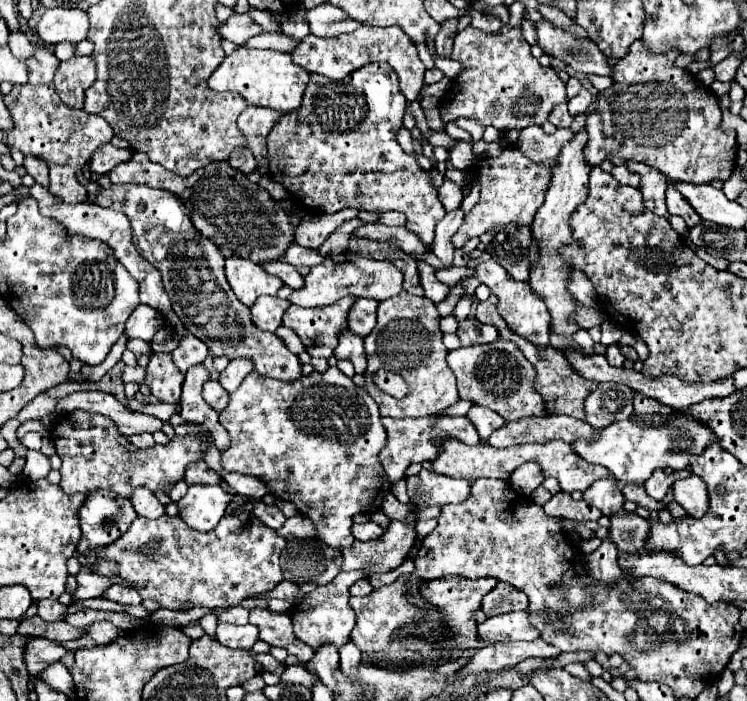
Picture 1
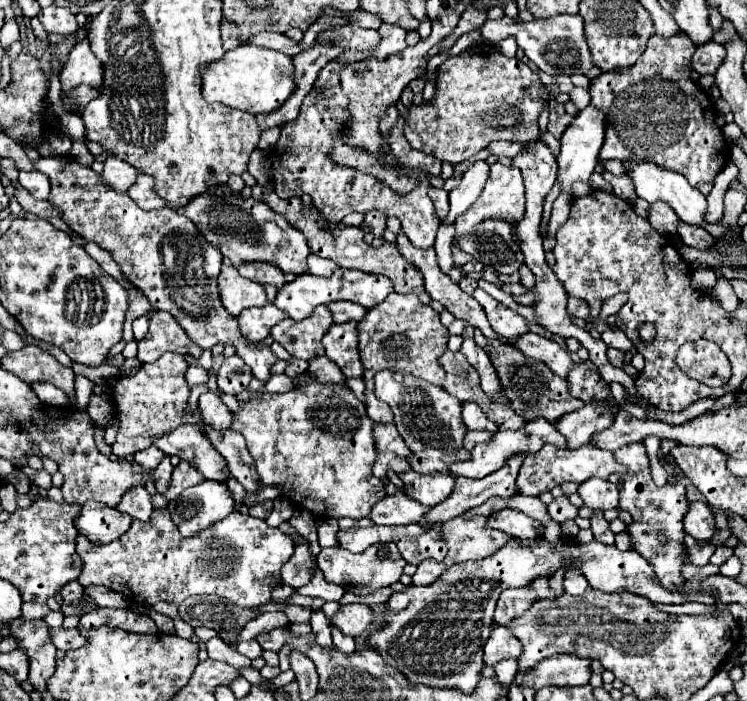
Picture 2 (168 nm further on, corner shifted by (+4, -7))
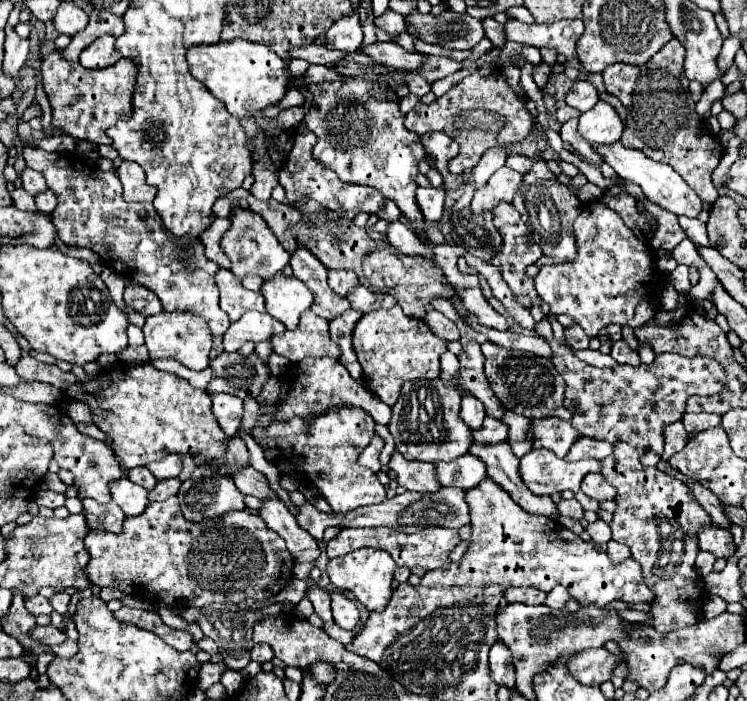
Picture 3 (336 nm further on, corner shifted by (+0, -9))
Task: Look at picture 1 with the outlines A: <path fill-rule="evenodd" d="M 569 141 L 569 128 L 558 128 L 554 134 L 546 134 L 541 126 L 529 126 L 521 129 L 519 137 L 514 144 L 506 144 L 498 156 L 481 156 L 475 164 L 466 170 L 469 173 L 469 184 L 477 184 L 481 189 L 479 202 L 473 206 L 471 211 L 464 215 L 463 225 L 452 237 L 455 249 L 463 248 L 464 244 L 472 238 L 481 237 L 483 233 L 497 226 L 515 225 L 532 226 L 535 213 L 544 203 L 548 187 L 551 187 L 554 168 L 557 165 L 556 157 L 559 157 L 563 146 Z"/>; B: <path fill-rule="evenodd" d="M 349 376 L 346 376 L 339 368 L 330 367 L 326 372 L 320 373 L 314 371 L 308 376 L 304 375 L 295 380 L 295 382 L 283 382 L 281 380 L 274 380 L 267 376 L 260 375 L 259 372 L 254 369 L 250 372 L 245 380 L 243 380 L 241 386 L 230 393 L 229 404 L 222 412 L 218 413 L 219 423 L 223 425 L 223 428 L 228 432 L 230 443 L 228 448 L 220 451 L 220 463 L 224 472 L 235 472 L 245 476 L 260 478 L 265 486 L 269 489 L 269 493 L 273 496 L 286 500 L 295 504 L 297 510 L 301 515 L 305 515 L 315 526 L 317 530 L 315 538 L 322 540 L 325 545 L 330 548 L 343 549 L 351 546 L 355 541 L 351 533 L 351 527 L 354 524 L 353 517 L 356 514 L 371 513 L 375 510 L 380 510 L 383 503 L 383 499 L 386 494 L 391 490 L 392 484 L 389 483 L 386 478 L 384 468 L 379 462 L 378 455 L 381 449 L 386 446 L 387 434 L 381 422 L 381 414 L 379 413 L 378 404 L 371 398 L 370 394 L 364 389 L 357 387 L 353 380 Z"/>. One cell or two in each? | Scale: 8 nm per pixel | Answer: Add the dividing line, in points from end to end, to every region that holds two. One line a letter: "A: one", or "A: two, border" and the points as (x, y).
A: two, border (512, 144), (532, 161), (541, 162), (555, 158)
B: one

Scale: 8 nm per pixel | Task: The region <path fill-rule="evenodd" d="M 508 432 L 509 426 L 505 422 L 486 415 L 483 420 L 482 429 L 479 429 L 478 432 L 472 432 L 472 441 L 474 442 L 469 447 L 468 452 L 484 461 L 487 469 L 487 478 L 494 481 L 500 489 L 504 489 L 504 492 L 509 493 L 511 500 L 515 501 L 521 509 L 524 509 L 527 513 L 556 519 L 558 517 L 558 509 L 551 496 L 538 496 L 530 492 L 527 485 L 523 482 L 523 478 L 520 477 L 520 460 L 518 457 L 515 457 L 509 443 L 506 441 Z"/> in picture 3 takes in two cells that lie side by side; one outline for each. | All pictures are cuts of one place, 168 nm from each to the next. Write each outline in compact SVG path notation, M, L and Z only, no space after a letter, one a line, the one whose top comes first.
M486 415L482 429L479 429L478 432L472 432L472 441L479 442L479 444L494 444L506 441L508 432L509 426L505 422Z
M507 441L494 444L473 442L468 452L484 461L487 478L494 481L500 489L504 489L504 492L509 493L511 500L521 509L527 513L554 519L558 517L557 505L551 496L538 496L528 490L523 478L520 477L520 460L515 457Z

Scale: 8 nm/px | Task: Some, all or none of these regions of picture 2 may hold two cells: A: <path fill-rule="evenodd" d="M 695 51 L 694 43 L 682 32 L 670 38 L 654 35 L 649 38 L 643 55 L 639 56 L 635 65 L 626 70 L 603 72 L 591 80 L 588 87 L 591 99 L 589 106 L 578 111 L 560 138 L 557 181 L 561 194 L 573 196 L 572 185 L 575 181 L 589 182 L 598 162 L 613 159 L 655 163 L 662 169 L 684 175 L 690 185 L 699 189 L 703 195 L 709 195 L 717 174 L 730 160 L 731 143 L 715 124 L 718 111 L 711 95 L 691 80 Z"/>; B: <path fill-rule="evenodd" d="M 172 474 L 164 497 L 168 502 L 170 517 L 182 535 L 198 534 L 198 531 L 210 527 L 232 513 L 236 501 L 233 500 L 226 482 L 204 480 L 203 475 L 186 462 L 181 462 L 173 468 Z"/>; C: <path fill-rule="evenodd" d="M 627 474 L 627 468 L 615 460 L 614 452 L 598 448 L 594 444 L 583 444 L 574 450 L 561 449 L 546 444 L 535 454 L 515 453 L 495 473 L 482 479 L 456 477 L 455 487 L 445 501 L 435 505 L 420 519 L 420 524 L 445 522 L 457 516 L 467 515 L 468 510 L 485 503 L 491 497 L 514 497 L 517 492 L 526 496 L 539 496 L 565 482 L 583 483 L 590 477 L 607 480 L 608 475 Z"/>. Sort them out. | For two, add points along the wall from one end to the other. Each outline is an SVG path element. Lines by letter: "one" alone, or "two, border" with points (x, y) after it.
A: two, border (589, 104), (598, 107), (602, 111), (605, 122), (603, 141), (598, 152), (598, 161)
B: two, border (204, 480), (185, 488), (168, 502)
C: two, border (524, 454), (515, 479), (515, 487), (519, 491)

